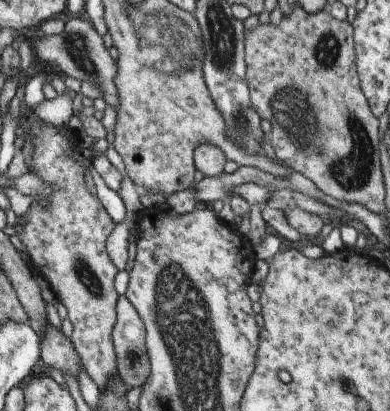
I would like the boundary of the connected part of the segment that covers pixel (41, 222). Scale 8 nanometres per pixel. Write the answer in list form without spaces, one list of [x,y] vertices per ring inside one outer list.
[[[41,120],[32,121],[30,143],[34,145],[30,172],[54,187],[50,197],[44,196],[46,201],[51,200],[52,210],[48,211],[44,203],[32,202],[27,213],[17,217],[18,223],[24,225],[17,236],[34,263],[34,272],[48,281],[55,297],[68,310],[67,319],[73,325],[71,341],[74,349],[102,394],[108,385],[108,377],[118,372],[112,332],[119,298],[114,288],[114,277],[119,269],[106,253],[106,240],[115,223],[100,205],[98,196],[86,187],[85,167],[72,155],[75,145],[79,145],[72,130],[67,126],[42,123]]]

